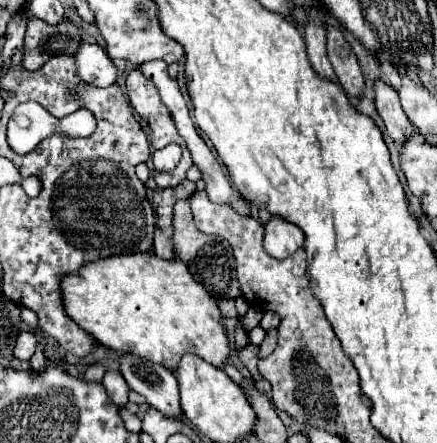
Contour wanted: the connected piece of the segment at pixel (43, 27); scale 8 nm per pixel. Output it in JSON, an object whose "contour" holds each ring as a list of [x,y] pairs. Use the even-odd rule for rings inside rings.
{"contour":[[[31,17],[27,21],[21,65],[27,71],[37,71],[51,57],[73,55],[77,51],[77,45],[81,45],[81,35],[79,29],[71,23],[49,25],[37,17]]]}

